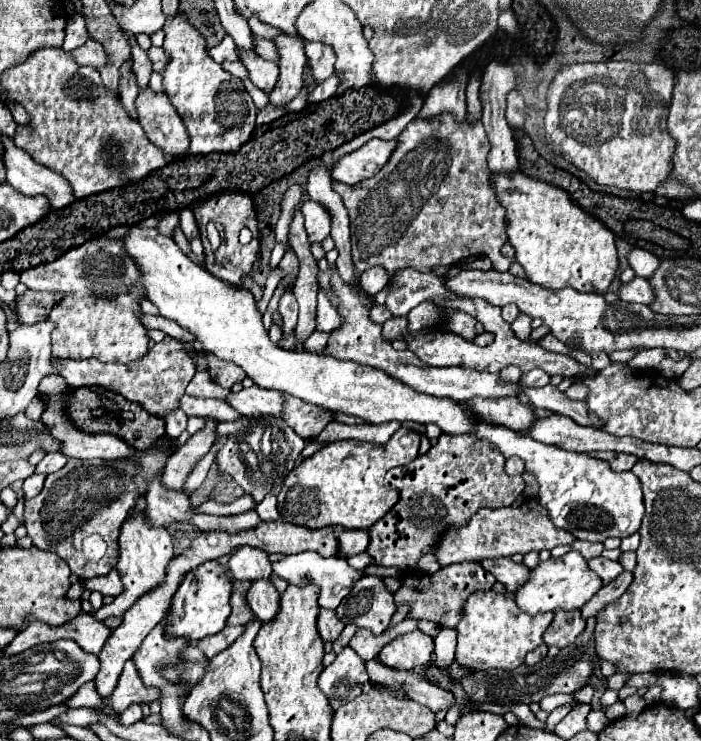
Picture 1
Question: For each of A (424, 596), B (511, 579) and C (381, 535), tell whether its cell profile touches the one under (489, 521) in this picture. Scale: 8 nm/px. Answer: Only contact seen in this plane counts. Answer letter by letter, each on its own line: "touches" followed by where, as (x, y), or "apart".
A: touches (461, 562)
B: touches (494, 558)
C: touches (467, 522)

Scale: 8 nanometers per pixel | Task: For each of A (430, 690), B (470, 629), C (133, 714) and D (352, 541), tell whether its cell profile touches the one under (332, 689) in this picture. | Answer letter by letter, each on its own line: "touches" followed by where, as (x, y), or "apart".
A: touches (366, 670)
B: apart
C: apart
D: apart

